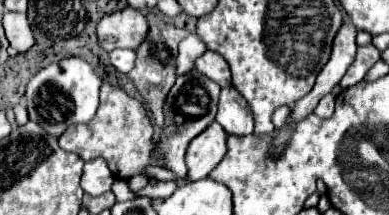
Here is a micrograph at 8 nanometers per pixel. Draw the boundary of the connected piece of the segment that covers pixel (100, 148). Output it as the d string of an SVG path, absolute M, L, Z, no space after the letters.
M105 82L101 86L101 104L95 118L87 124L69 126L63 136L59 136L59 146L79 154L83 160L105 158L109 170L119 180L129 180L133 176L147 176L147 168L153 166L153 124L145 112L141 100L129 96L119 86Z

